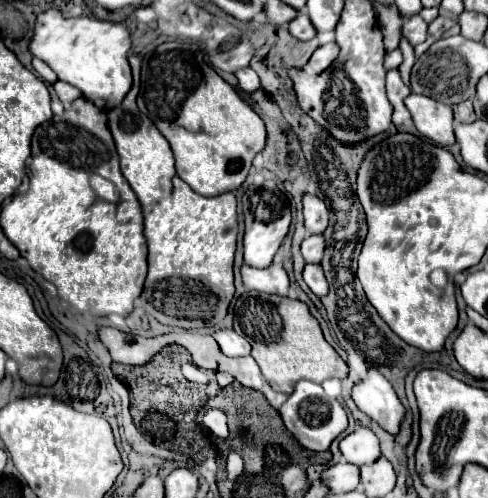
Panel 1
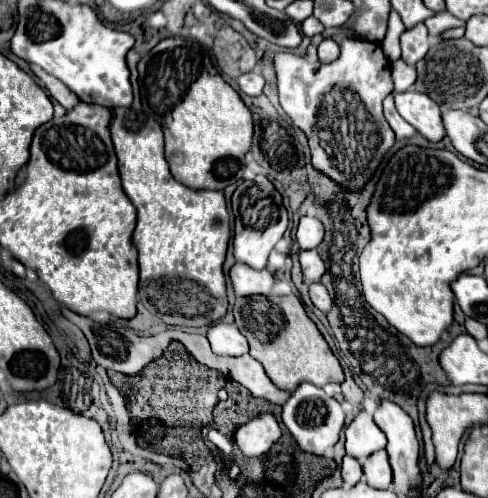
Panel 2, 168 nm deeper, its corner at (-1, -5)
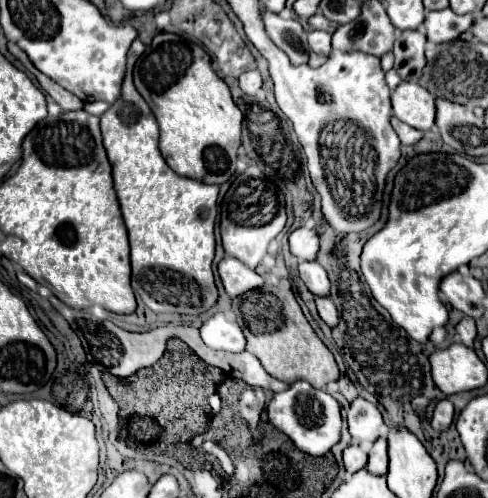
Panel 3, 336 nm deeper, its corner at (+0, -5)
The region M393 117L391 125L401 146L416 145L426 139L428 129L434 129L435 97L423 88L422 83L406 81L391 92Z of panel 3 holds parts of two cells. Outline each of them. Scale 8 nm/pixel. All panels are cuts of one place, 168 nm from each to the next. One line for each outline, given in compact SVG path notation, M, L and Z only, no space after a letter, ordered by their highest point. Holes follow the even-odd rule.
M406 81L391 92L393 116L410 127L428 133L435 126L435 97L422 83Z
M395 116L391 118L391 125L401 141L401 146L416 145L421 140L426 139L427 133L410 127L403 121L399 121Z

